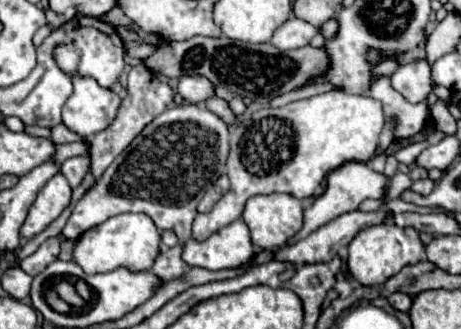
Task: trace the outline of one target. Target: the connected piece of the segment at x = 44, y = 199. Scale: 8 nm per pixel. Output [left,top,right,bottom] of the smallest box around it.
[20,173,70,239]

